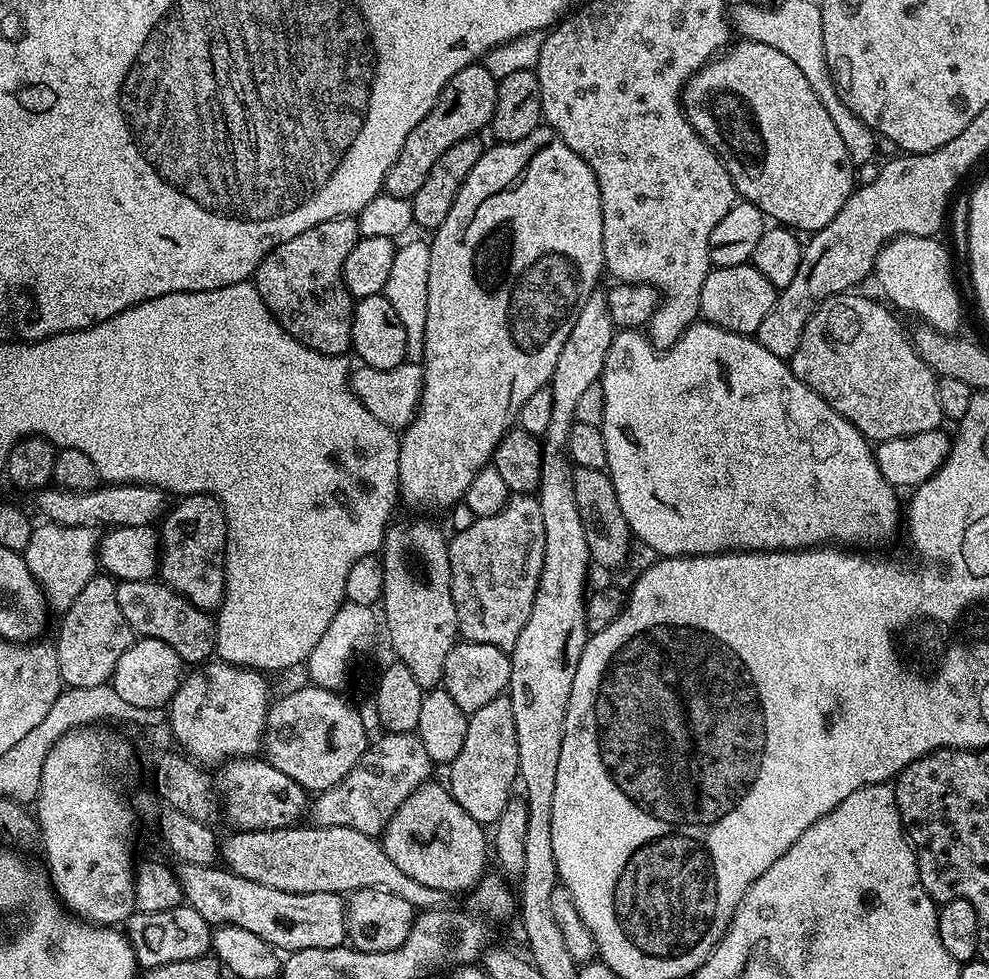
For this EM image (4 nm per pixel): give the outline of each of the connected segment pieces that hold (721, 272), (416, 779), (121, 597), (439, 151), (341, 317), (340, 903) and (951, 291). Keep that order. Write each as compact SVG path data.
M751 264L712 268L706 282L702 282L700 295L700 316L709 324L716 324L731 332L743 336L755 337L758 326L762 326L762 318L770 314L774 306L778 289L770 286L762 274Z
M390 732L381 735L381 740L373 739L360 761L330 790L315 793L310 804L311 823L318 828L346 826L373 838L383 833L392 815L410 798L410 794L420 784L429 783L428 776L434 771L430 754L422 746L420 737L411 732Z
M159 579L138 582L121 580L116 585L116 593L118 606L122 606L122 614L126 622L130 622L137 637L166 642L166 646L174 649L181 661L188 666L199 666L215 653L215 619L205 609L196 608L186 597L179 596L173 588Z
M477 62L458 70L458 74L446 82L442 94L438 94L438 102L434 102L430 114L426 114L426 118L410 130L406 142L402 142L402 150L384 179L383 191L398 198L418 194L422 182L426 182L426 174L430 174L430 166L434 166L454 142L475 137L483 128L485 131L492 122L497 83L497 77L492 76L483 63Z
M339 216L338 218L330 218L326 222L322 222L318 226L310 226L310 230L306 230L302 234L298 234L298 238L290 238L290 242L282 242L274 250L270 250L270 254L266 254L266 258L262 258L262 262L257 266L254 273L254 283L258 294L262 294L262 302L266 302L266 306L272 312L273 320L276 320L283 326L289 334L298 342L302 342L305 348L321 352L327 356L343 356L352 347L352 309L354 307L354 298L346 290L344 285L344 263L346 262L346 254L350 254L350 250L354 250L356 243L362 239L360 234L359 223L352 216Z
M180 864L175 869L175 874L180 879L180 889L184 892L187 907L198 910L198 914L202 914L202 918L206 918L206 922L213 926L222 924L242 926L242 930L258 934L258 938L288 954L311 948L336 950L348 940L348 909L345 897L339 892L294 894L286 890L274 890L274 886L262 886L262 882L250 882L250 878L242 878L223 866L210 864Z
M896 236L889 240L876 259L874 280L888 295L887 303L893 309L909 312L934 330L952 334L959 329L960 296L952 281L952 260L938 241L931 236Z

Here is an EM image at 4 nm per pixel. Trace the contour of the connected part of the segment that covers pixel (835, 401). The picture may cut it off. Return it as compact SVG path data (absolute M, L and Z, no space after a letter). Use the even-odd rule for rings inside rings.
M837 294L821 302L806 322L798 350L794 350L790 361L792 373L808 388L814 389L831 408L838 410L838 414L870 442L940 428L944 415L938 406L938 377L926 362L922 362L909 333L904 333L901 317L887 303L879 304L868 296L852 295L856 294Z

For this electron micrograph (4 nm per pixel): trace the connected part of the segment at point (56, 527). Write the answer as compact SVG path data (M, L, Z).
M51 522L37 523L30 534L30 542L22 553L26 566L35 580L40 581L40 589L44 591L44 597L48 599L48 607L53 613L63 614L78 598L78 594L98 574L98 532L95 527L87 524L53 524Z

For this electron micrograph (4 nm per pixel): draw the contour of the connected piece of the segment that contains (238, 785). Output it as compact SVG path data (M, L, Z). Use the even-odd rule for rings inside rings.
M237 758L229 760L223 765L220 772L220 784L218 780L218 792L222 797L222 812L229 816L236 823L237 829L249 832L259 828L291 828L297 823L300 815L305 815L306 809L310 804L309 793L304 791L294 778L286 778L282 770L274 770L274 766L263 758Z

